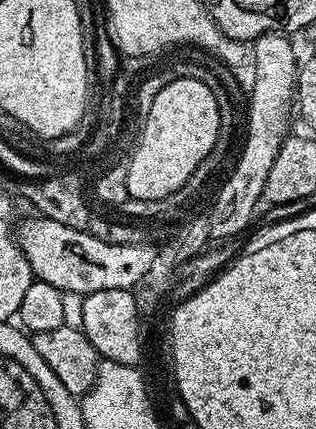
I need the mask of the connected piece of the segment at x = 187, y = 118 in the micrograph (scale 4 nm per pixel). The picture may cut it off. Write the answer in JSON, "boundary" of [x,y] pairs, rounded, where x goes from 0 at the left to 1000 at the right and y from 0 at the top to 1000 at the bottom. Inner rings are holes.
{"boundary":[[[560,182],[519,200],[459,270],[462,326],[430,326],[437,364],[405,364],[405,457],[415,469],[528,462],[570,443],[690,336],[709,263],[684,247],[684,219],[614,182]]]}

